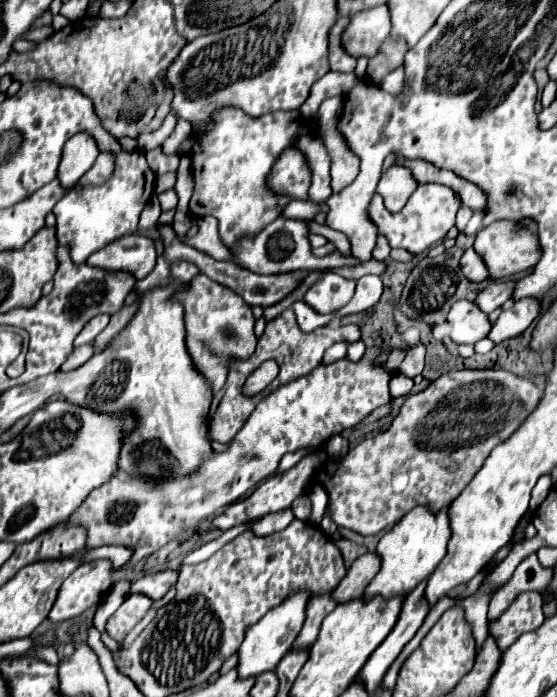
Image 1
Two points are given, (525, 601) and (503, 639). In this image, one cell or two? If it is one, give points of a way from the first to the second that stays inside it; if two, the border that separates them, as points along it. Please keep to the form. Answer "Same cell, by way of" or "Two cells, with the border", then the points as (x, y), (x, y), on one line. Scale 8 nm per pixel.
Same cell, by way of (505, 624), (506, 639)

